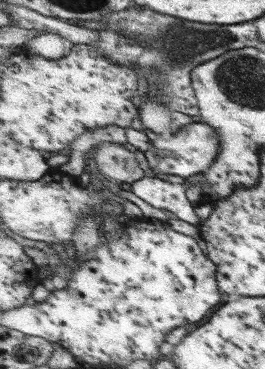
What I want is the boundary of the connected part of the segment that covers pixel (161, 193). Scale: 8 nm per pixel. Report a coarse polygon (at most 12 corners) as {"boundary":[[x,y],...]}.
{"boundary":[[203,173],[174,184],[146,176],[132,184],[142,200],[199,226],[190,202],[191,184],[205,184]]}

